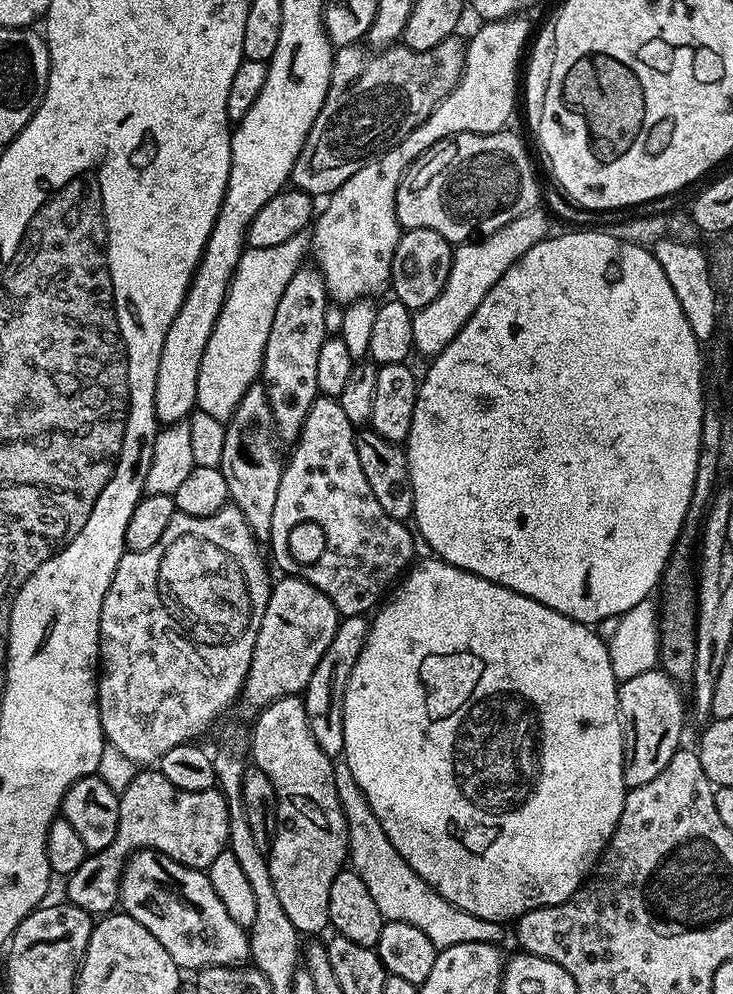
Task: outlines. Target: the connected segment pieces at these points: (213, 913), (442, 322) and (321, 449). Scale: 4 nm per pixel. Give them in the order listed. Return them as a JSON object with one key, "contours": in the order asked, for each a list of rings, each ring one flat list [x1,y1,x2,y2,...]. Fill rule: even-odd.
{"contours":[[[140,850,135,853,132,861,125,863,120,877,119,903,124,904,123,911,132,916,159,944,170,954,170,958,181,969,199,970,214,964,231,965,240,962,250,952,250,940,245,929,226,914,226,906,214,894,214,886,208,881,203,871,185,868,177,860,163,856,161,852]],[[537,206,526,210,514,222,506,222,498,230,494,230,488,236,473,238,463,244,455,245,452,253,452,265,450,266,450,278,446,278,446,286,442,286,442,294,430,302,430,306,415,309,412,317,414,326,414,338,412,339,415,351,425,352,428,358,435,357,437,352,453,340,466,326,470,314,478,310,478,302,490,294,494,282,514,266,518,258,526,254,538,242,548,239,550,229,548,229,550,216,543,207]],[[321,395,317,398,306,414,306,422,302,426,300,435,296,437,291,445,291,448,293,447,292,461,289,464,287,461,283,465,280,481,278,482,278,498,274,502,274,518,270,518,270,526,272,527,270,545,272,544,273,558,282,567,288,568,284,570,300,570,296,568,304,568,304,572,302,571,303,579,309,580,318,590,322,590,322,594,326,594,334,602,334,606,340,612,341,617,364,616,368,614,368,611,371,613,385,599,384,591,392,583,395,585,405,575,406,569,413,563,412,555,416,552,417,544,414,539,413,529,405,521,390,518,390,514,386,514,386,510,382,510,382,506,378,503,378,498,374,498,374,490,370,490,370,482,366,482,366,474,362,474,362,462,358,462,356,438,357,433,354,431,354,425,350,422,350,418,346,418,339,399,326,395]]]}

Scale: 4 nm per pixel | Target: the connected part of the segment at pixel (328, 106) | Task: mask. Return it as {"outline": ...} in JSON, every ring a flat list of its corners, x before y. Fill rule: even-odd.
{"outline":[[459,35,448,36,438,46,434,46,429,52,412,52,409,55,408,68,416,72,420,81,404,80,400,88,388,88,388,55,384,50,377,51,376,56,368,57,360,49,359,43,345,44,337,47,332,62,332,77,328,88,328,96,324,99,322,110,314,122,314,126,308,135,308,143,298,154,298,158,292,167,291,183,299,191,311,194,313,197,327,197,333,191,334,185,341,179,340,168,347,169,351,160,359,161,369,154,376,154,385,146,401,136,410,134,420,124,425,116,431,114,436,103,459,82,460,75,464,73,465,41,459,40]]}

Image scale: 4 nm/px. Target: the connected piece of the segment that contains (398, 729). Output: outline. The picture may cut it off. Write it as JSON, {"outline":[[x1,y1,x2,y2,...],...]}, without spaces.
{"outline":[[431,559,420,565,417,563,403,577,400,593,375,613,376,621,371,621,368,639,348,676,348,686,343,694,342,760,348,763,347,775,367,796,372,812,398,854,406,858,408,865,428,887,478,918,512,922,535,908,569,900,588,879,608,847,624,809,626,795,626,724,620,721,622,696,616,693,618,681,608,657,608,644,589,625,571,620,499,582,483,580,445,560]]}

